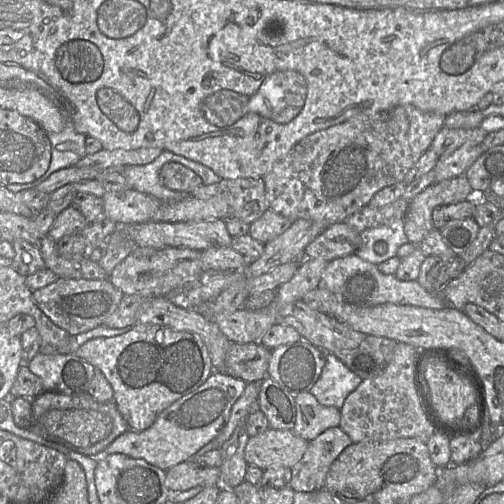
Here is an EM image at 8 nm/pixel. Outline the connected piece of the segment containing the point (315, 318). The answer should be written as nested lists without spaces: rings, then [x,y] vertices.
[[[302,301],[297,302],[292,311],[281,318],[281,323],[293,327],[301,338],[320,348],[325,353],[335,354],[346,367],[362,380],[380,374],[391,361],[397,341],[381,336],[367,335],[352,329],[335,318],[312,310]]]

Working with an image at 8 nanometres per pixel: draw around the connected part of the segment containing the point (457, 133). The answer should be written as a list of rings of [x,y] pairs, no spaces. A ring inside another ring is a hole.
[[[443,127],[433,139],[430,148],[439,156],[449,155],[466,143],[481,143],[487,132],[481,128],[462,129]]]

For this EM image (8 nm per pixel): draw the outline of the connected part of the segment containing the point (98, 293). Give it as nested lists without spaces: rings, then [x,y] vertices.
[[[59,278],[44,288],[34,290],[32,297],[40,310],[70,336],[87,332],[105,324],[117,310],[124,294],[109,279],[86,280]]]

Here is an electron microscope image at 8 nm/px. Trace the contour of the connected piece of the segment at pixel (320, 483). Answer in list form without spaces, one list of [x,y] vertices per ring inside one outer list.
[[[340,427],[326,429],[309,442],[302,458],[291,468],[290,487],[294,492],[324,489],[331,464],[352,443]]]

